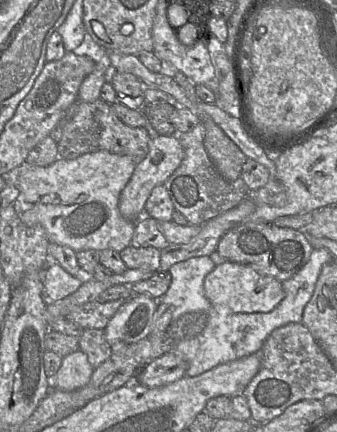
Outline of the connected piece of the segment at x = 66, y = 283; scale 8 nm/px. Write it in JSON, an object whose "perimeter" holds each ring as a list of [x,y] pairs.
{"perimeter":[[[50,261],[43,272],[46,303],[68,297],[78,290],[82,281],[66,272],[56,261]]]}

